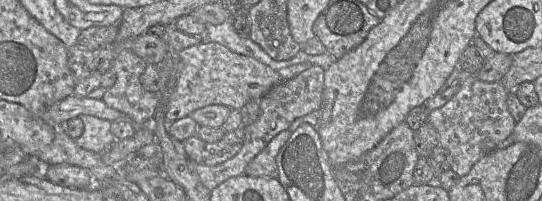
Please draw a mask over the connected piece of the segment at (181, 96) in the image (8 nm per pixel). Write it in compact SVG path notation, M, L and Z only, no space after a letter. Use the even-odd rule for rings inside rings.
M217 42L193 45L179 53L178 79L167 104L165 121L172 123L209 105L224 105L240 110L248 102L261 99L279 82L281 76L278 71Z

